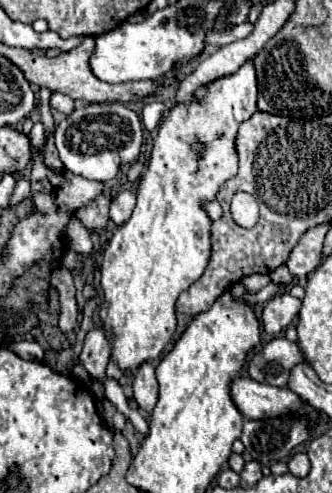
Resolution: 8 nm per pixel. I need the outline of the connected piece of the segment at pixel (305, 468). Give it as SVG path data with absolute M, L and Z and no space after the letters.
M296 453L296 455L288 461L288 469L290 469L290 473L296 475L296 477L306 477L308 471L310 471L308 455L306 455L306 453Z

